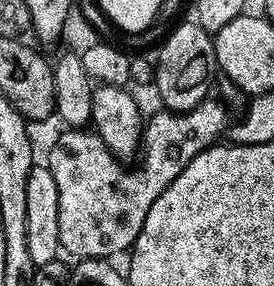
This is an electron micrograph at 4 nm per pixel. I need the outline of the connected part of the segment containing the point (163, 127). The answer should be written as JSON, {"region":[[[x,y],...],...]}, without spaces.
{"region":[[[205,99],[201,101],[200,104],[193,107],[193,109],[186,109],[183,111],[163,111],[164,113],[156,113],[153,115],[152,118],[150,116],[147,118],[146,124],[144,126],[144,135],[142,138],[142,152],[139,154],[138,157],[138,165],[141,165],[141,167],[144,169],[132,169],[136,167],[129,167],[127,164],[125,164],[125,162],[119,161],[118,158],[116,158],[115,155],[113,155],[106,147],[106,143],[102,143],[102,139],[100,138],[100,136],[97,135],[97,133],[95,133],[95,131],[89,131],[87,128],[84,127],[68,127],[63,130],[65,133],[62,134],[61,137],[53,143],[52,150],[49,151],[48,158],[46,158],[46,164],[50,172],[52,172],[52,174],[54,175],[54,183],[58,183],[58,235],[60,236],[61,250],[63,250],[65,254],[68,252],[69,255],[72,256],[72,259],[112,259],[115,258],[115,253],[120,253],[123,251],[123,249],[124,252],[131,250],[132,244],[138,239],[138,231],[142,231],[142,223],[146,223],[146,215],[150,215],[150,207],[154,203],[154,199],[158,199],[158,195],[162,195],[162,191],[166,191],[166,187],[170,187],[170,183],[174,179],[178,179],[178,175],[182,175],[182,171],[186,167],[186,163],[190,163],[194,159],[194,155],[198,155],[199,153],[205,152],[209,145],[217,144],[217,142],[221,140],[220,132],[222,132],[224,129],[224,110],[226,109],[225,106],[221,104],[219,100],[212,100],[213,99]]]}

